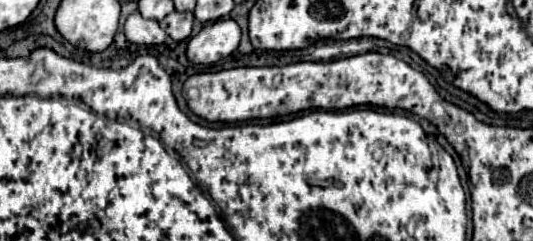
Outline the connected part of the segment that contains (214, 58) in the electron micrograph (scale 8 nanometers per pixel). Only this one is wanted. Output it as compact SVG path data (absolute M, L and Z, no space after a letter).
M215 21L207 23L195 37L187 43L187 59L199 65L217 63L219 59L229 57L241 39L241 29L235 21Z

